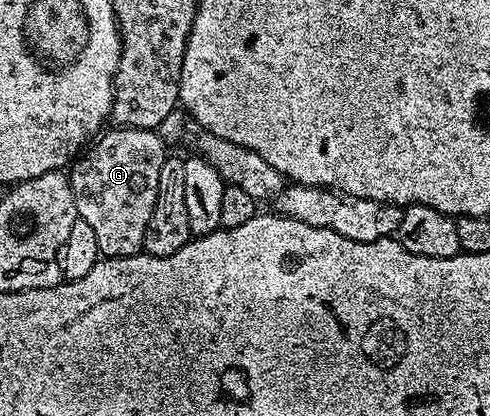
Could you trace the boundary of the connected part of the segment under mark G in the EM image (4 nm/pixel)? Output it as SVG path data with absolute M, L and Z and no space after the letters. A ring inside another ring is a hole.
M119 126L113 130L99 134L73 160L68 174L76 197L78 218L88 221L96 233L99 256L119 259L142 251L144 229L148 229L148 221L156 205L160 165L164 165L168 151L157 130Z

